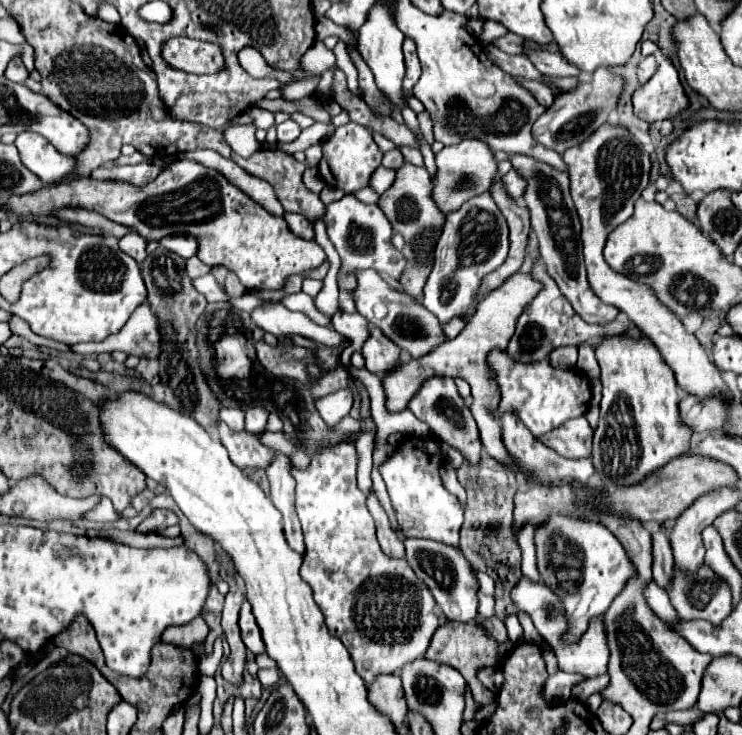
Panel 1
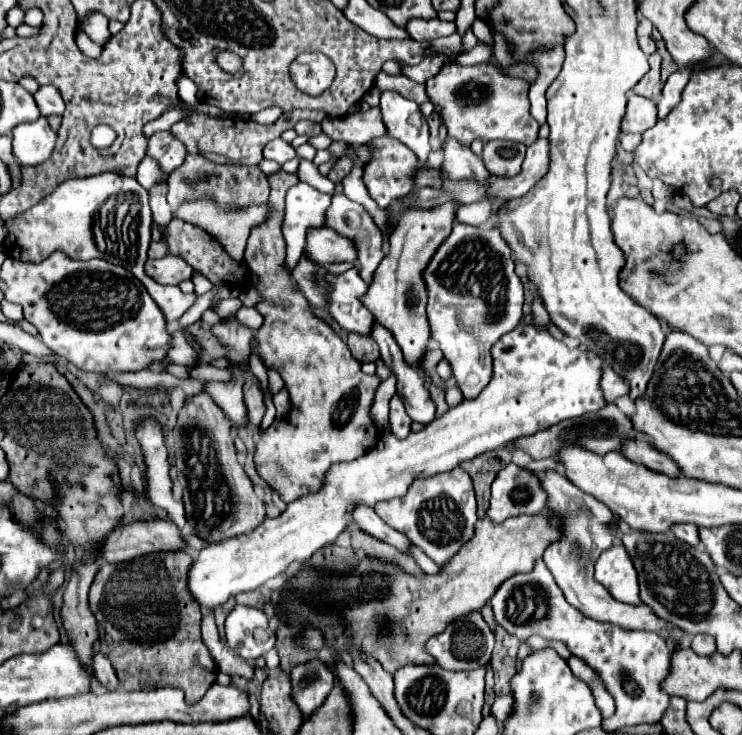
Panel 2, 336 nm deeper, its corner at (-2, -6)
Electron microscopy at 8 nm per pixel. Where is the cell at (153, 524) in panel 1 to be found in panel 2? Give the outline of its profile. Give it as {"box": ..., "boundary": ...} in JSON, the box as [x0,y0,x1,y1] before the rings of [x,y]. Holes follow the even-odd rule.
{"box":[90,550,216,704],"boundary":[[[186,550],[154,552],[130,562],[102,564],[90,586],[90,610],[98,620],[100,652],[106,654],[116,670],[116,676],[126,690],[148,688],[180,688],[184,690],[186,704],[196,704],[206,690],[216,682],[216,662],[200,636],[200,606],[190,600],[186,588],[186,572],[192,564],[192,556]]]}

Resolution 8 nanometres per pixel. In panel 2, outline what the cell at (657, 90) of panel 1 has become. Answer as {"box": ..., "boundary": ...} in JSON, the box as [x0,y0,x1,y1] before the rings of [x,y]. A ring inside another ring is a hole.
{"box":[622,94,658,134],"boundary":[[[630,94],[628,96],[626,116],[622,118],[622,130],[642,134],[644,130],[652,128],[652,124],[658,122],[656,114],[658,114],[658,106],[656,106],[656,102],[652,98]]]}

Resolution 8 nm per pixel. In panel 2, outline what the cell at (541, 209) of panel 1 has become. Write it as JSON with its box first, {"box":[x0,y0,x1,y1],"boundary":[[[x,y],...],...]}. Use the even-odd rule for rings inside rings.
{"box":[482,140,524,178],"boundary":[[[492,140],[484,144],[482,160],[484,166],[494,172],[500,178],[512,178],[516,172],[520,172],[520,166],[524,162],[524,144],[516,144],[510,140]]]}

